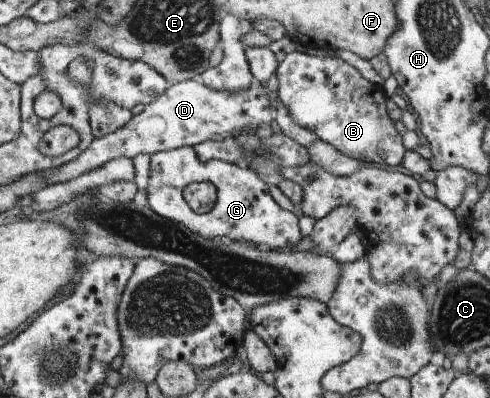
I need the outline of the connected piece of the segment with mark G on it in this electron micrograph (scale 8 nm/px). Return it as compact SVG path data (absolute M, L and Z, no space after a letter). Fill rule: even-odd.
M184 146L151 156L148 207L160 217L187 226L192 233L205 238L228 237L239 243L242 239L251 243L268 245L271 250L295 245L302 238L299 217L284 211L271 198L268 185L255 170L237 164L210 160L204 162L193 146ZM194 182L210 182L216 188L216 203L207 214L195 215L183 197L185 188Z

